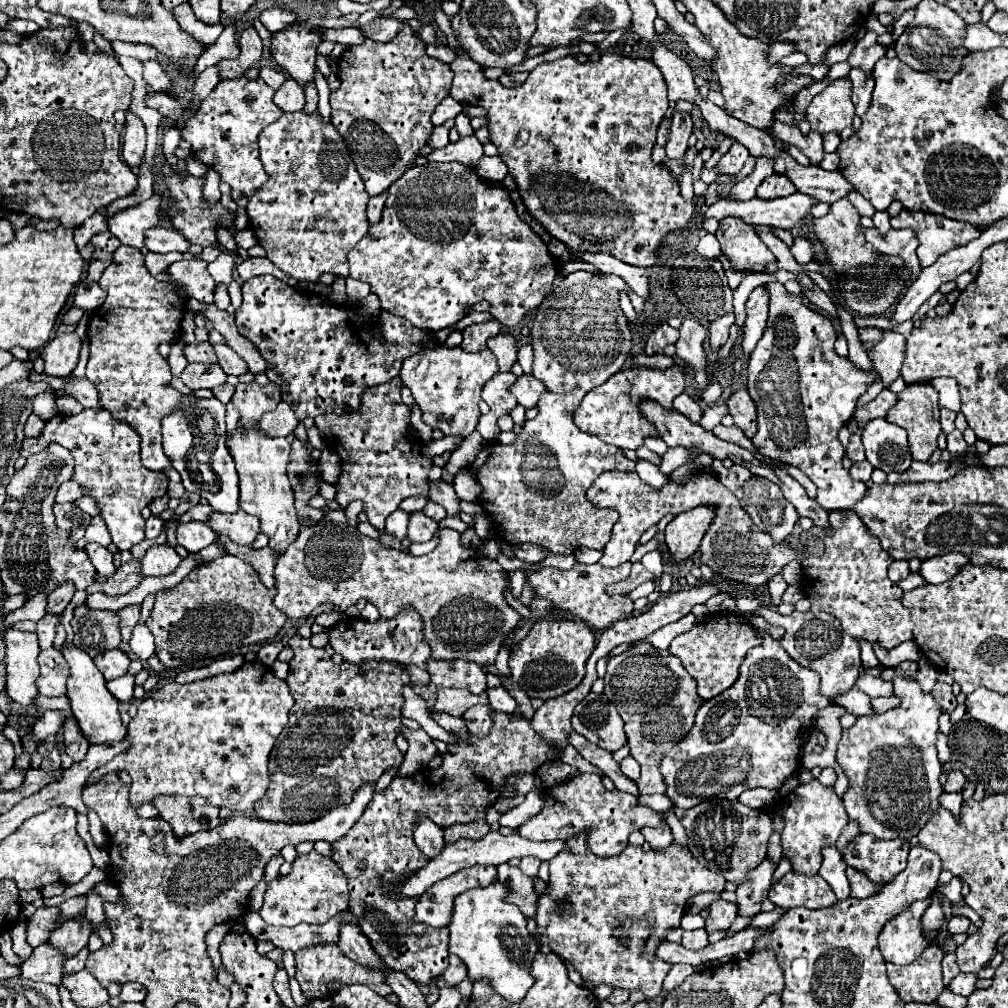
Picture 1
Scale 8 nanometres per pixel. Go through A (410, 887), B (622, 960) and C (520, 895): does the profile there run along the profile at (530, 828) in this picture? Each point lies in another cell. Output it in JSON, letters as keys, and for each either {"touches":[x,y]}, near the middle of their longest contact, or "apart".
{"A":{"touches":[537,840]},"B":{"touches":[591,850]},"C":"apart"}

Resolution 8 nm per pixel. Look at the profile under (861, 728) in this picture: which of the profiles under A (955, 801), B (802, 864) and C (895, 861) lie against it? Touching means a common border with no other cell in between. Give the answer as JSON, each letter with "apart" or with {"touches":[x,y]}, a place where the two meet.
{"A":{"touches":[939,800]},"B":{"touches":[845,808]},"C":{"touches":[883,839]}}

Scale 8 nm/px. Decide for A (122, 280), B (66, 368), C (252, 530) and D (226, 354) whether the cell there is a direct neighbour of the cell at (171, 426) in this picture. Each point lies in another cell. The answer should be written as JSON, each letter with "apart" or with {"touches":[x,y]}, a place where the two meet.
{"A":{"touches":[161,432]},"B":"apart","C":{"touches":[228,512]},"D":"apart"}

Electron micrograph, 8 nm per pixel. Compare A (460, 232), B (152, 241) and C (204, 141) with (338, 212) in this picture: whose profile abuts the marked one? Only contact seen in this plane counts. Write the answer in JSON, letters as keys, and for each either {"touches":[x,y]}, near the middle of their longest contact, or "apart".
{"A":{"touches":[353,248]},"B":"apart","C":{"touches":[261,160]}}

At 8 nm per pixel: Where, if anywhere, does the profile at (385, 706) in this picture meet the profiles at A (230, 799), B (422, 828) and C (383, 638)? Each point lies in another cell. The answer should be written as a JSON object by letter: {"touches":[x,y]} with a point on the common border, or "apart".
{"A":{"touches":[274,743]},"B":"apart","C":{"touches":[384,660]}}

